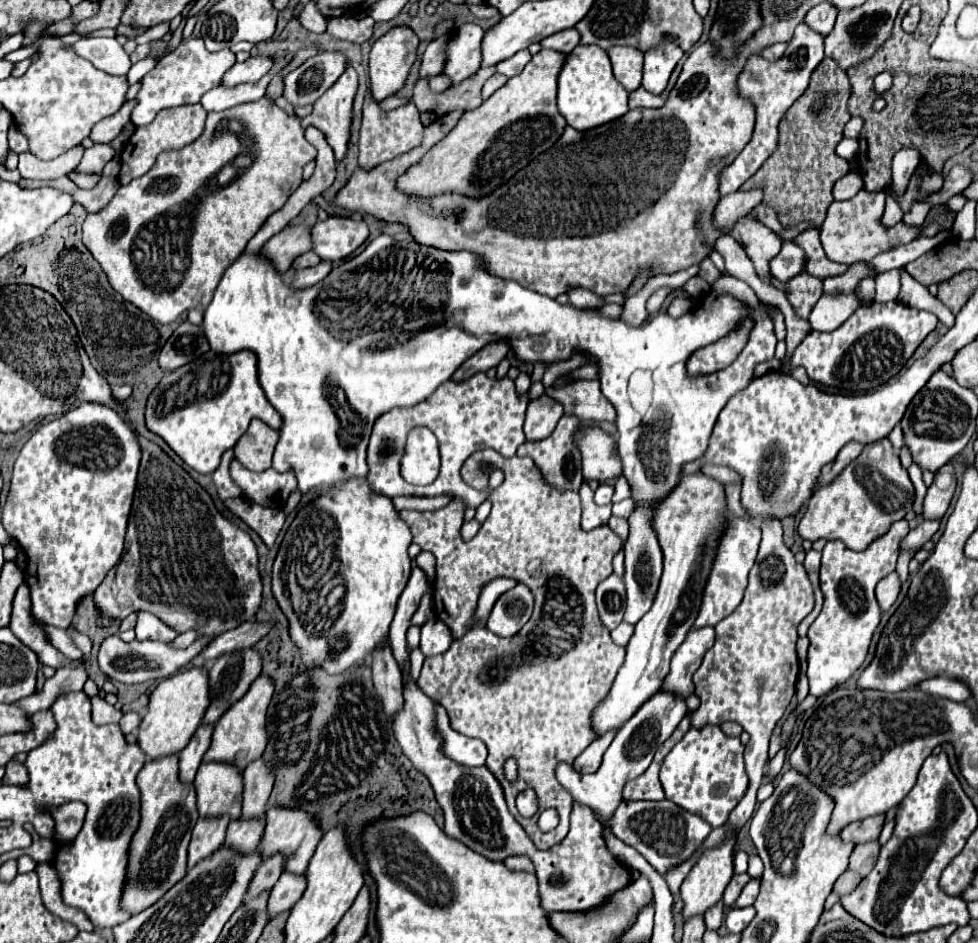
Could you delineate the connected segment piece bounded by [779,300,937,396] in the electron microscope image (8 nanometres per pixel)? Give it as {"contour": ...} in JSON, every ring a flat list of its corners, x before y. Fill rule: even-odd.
{"contour":[[899,300,885,304,873,302,859,308,833,332,809,332,779,372,791,374,791,370,803,366,813,382,835,388,845,396,869,392,889,382,905,366,925,336,935,330,935,326,937,316,931,312,905,306]]}

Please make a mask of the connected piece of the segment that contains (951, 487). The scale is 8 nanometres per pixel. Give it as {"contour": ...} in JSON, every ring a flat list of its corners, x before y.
{"contour":[[945,464,939,472,935,472,935,480,927,490,925,504,923,504,923,518,941,518,955,494,957,478,951,464]]}

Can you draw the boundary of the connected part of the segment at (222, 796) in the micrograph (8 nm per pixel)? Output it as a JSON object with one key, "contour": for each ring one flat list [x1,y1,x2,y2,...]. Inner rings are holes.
{"contour":[[203,762,195,776,197,808,201,816,241,816,243,772,227,762]]}

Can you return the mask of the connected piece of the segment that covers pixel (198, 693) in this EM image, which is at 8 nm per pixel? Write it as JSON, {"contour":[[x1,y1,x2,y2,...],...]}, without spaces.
{"contour":[[193,666,163,680,151,694,149,712,139,726,139,746,143,748,147,758,153,760,159,756,181,752,195,734,195,730,201,726,201,720,209,704,211,704,211,692,209,692,209,674,205,666,201,668]]}

